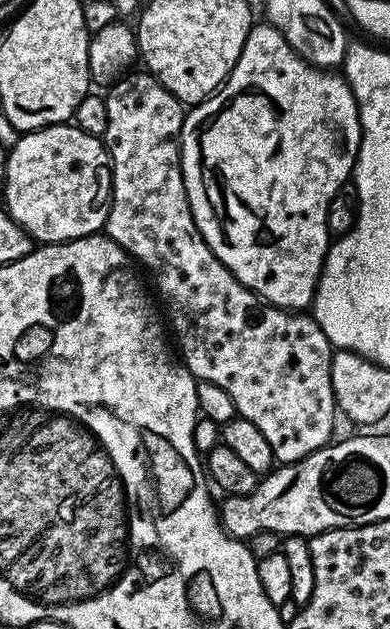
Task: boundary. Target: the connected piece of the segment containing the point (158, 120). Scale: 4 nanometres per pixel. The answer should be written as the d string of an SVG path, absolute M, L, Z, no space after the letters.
M130 72L121 77L104 94L108 104L108 128L104 135L104 141L106 149L110 152L110 170L114 173L114 188L110 192L110 211L106 217L104 232L112 241L120 244L120 248L124 248L135 263L142 265L143 262L154 273L154 282L158 285L163 300L166 301L167 311L165 310L165 313L168 315L169 329L173 333L174 330L178 333L178 346L182 349L180 358L186 369L194 375L198 382L217 384L219 388L224 388L224 392L228 392L228 396L232 396L232 404L237 417L252 420L252 424L256 424L256 428L260 428L264 440L268 440L268 444L272 444L275 463L301 462L312 452L322 449L323 446L331 445L332 439L335 437L333 434L336 407L334 393L332 392L332 368L330 367L332 347L328 336L324 336L324 332L309 313L282 310L278 306L272 306L270 303L262 301L254 291L249 290L244 284L240 284L240 280L236 280L234 273L212 252L212 248L208 248L204 236L196 228L196 220L190 211L188 196L182 179L180 139L184 117L183 103L179 102L176 96L172 96L172 92L168 92L164 88L164 84L160 84L160 80L153 78L149 72L134 73Z

